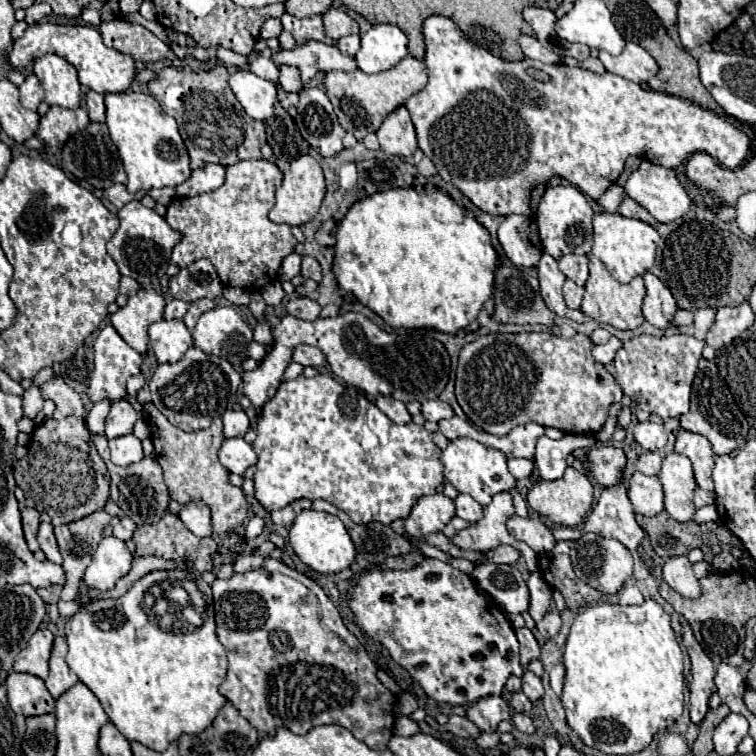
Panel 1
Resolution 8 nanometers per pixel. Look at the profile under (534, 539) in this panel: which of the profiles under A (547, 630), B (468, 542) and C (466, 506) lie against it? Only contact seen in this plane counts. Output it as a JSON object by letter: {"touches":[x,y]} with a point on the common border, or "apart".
{"A":"apart","B":{"touches":[516,538]},"C":"apart"}

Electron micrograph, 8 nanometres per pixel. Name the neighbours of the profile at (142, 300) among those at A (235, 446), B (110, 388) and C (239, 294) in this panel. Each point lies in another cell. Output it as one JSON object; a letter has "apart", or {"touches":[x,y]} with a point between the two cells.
{"A":"apart","B":{"touches":[125,341]},"C":"apart"}

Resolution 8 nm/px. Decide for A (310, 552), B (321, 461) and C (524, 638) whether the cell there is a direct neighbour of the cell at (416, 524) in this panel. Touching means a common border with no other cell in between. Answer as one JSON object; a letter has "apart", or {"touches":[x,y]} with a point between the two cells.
{"A":"apart","B":{"touches":[416,502]},"C":"apart"}

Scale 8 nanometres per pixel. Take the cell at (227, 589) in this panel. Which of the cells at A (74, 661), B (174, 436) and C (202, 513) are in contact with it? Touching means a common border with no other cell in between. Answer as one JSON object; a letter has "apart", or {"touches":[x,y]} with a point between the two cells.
{"A":{"touches":[225,654]},"B":"apart","C":"apart"}

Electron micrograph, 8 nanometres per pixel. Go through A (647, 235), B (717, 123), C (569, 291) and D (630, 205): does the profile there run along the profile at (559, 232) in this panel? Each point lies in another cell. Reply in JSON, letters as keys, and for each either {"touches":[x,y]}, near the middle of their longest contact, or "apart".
{"A":{"touches":[593,233]},"B":{"touches":[539,202]},"C":"apart","D":"apart"}

